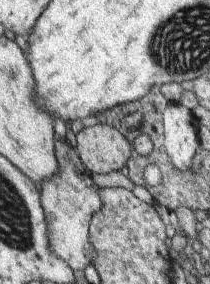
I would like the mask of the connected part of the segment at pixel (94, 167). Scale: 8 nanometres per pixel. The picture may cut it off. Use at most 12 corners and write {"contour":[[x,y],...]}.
{"contour":[[98,123],[76,134],[91,174],[119,171],[132,155],[115,127]]}

